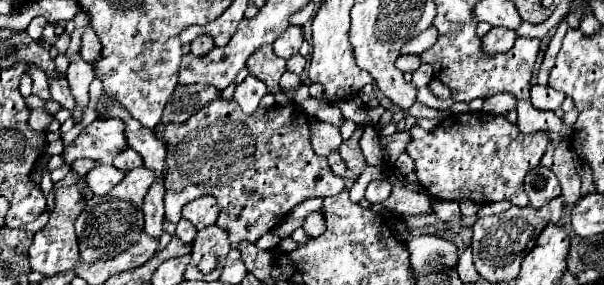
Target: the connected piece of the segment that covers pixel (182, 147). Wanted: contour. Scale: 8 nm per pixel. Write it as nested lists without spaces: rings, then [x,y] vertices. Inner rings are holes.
[[[218,98],[182,124],[164,124],[160,136],[168,150],[164,218],[170,222],[180,220],[180,210],[186,202],[210,194],[220,204],[216,224],[228,230],[232,248],[242,240],[256,242],[280,224],[298,202],[336,196],[344,190],[344,180],[330,170],[324,156],[312,150],[306,114],[296,106],[292,106],[288,118],[278,118],[276,106],[260,106],[254,114],[246,116],[234,100]],[[262,132],[268,136],[266,140],[260,138]],[[302,166],[304,172],[298,172]]]

